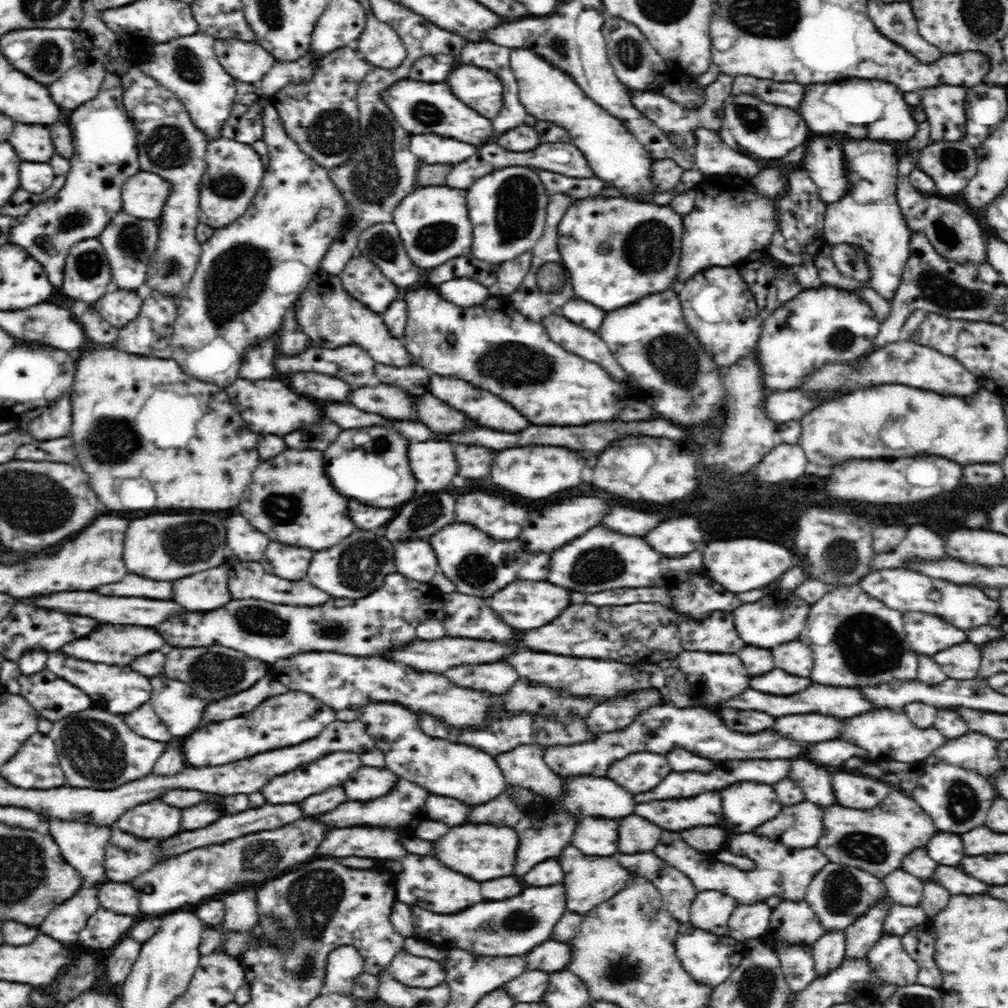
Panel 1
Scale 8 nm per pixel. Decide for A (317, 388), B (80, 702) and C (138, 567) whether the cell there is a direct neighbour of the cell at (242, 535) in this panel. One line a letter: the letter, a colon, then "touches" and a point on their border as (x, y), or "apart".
A: apart
B: apart
C: touches (225, 537)

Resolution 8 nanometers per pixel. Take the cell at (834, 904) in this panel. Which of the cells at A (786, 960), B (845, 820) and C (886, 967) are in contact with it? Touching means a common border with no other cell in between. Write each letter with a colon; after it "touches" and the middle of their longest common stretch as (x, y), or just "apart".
A: apart
B: touches (857, 869)
C: apart

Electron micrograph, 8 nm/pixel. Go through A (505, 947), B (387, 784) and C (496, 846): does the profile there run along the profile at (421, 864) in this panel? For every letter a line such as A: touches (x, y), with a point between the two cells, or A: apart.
A: touches (445, 913)
B: apart
C: touches (454, 869)

